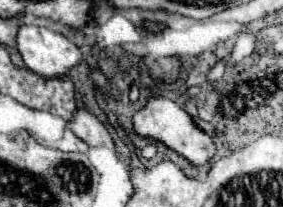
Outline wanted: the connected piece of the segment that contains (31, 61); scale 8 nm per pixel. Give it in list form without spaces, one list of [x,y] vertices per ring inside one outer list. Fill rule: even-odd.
[[[34,24],[20,26],[16,48],[26,68],[44,78],[68,74],[68,70],[82,60],[82,52],[74,42],[58,32]]]

